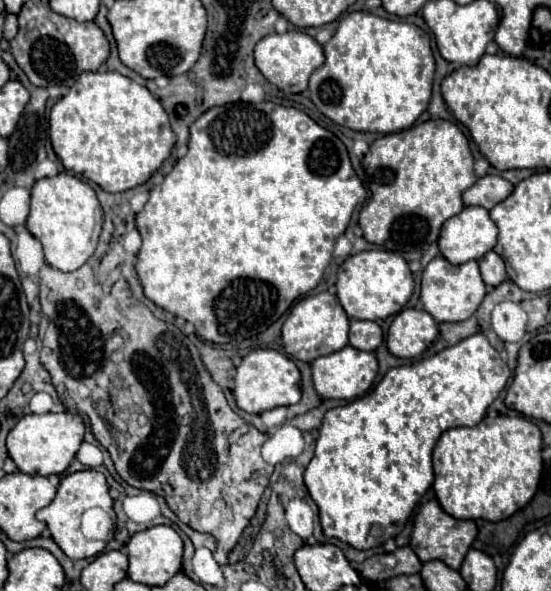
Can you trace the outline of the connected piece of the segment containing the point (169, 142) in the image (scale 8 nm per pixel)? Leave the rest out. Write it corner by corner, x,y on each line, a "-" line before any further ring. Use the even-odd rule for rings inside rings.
112,70
82,74
70,92
54,104
50,112
50,138
54,152
66,170
72,170
96,182
106,192
124,192
144,184
170,156
170,150
176,144
176,136
170,128
168,114
160,100
154,98
146,86
140,86
134,80

